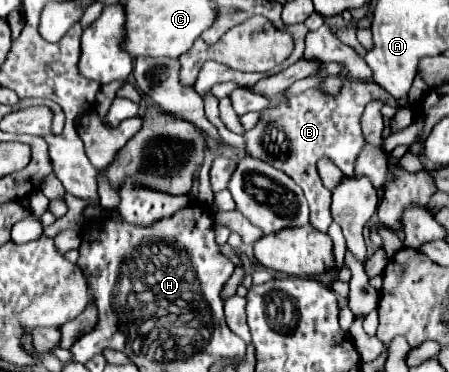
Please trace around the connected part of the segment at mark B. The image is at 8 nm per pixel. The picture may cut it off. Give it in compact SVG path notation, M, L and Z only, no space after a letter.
M340 76L340 80L342 88L338 94L326 94L320 88L312 88L290 98L286 98L286 92L276 94L274 98L266 98L270 104L260 112L260 122L252 130L246 130L242 134L246 142L246 152L250 156L276 166L304 190L310 206L310 224L320 232L328 232L332 216L330 190L322 186L316 162L320 158L330 158L342 172L354 172L354 160L366 144L360 130L360 116L364 106L372 100L380 100L388 106L398 104L376 82L352 80L348 76Z

